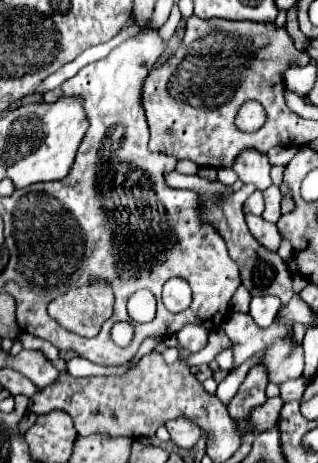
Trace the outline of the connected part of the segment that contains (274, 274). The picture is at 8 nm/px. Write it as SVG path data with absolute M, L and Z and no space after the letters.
M244 185L242 189L234 191L232 195L222 195L218 199L204 199L204 195L198 193L198 213L200 213L200 221L214 227L222 239L226 241L226 247L228 247L228 253L230 257L238 263L240 267L240 277L242 277L242 283L244 287L250 291L250 295L276 295L282 299L282 303L286 305L292 297L292 273L288 271L288 265L286 261L278 255L278 251L270 251L266 249L264 245L260 245L252 233L248 231L246 227L246 221L244 221L244 213L242 213L242 207L244 207L244 201L254 193L256 189L252 185Z

